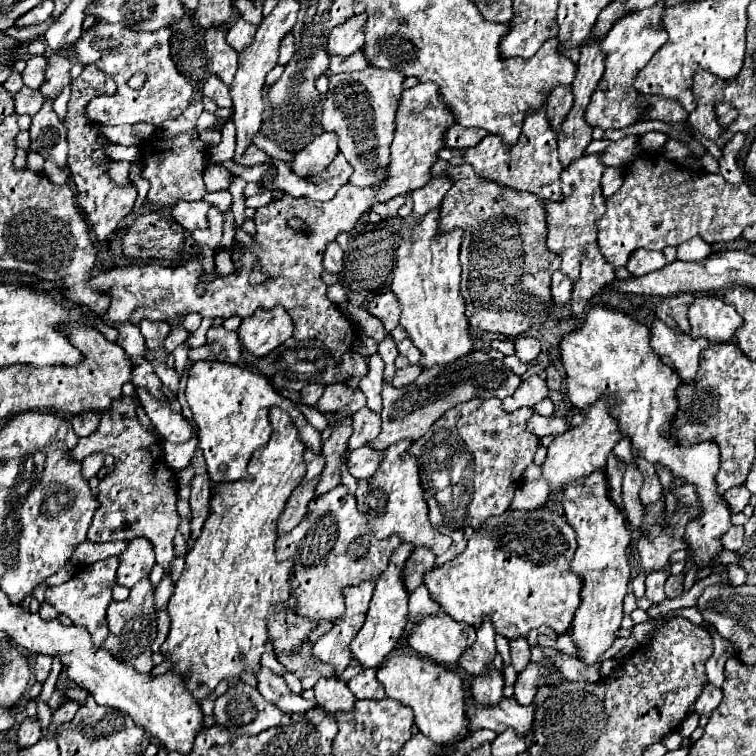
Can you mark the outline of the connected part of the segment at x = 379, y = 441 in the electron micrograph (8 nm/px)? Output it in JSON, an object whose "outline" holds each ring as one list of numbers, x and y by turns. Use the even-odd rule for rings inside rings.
{"outline":[[473,350,471,354,455,360,453,364,423,370,421,376,405,388,389,386,389,398,387,400,383,398,381,432,375,438,375,442,367,442,367,446,371,450,385,450,391,444,405,440,405,438,417,440,449,408,463,404,463,402,469,402,473,398,499,398,499,400,503,400,503,398,511,396,519,384,521,384,521,378,515,376,503,362,491,360,489,356,485,356,485,352,479,352,479,350]]}

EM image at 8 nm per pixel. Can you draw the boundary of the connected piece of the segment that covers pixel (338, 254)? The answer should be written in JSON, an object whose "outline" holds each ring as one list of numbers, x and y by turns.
{"outline":[[337,242,327,244,323,268,327,272,341,272,341,268,343,268,343,250,341,250,341,246]]}

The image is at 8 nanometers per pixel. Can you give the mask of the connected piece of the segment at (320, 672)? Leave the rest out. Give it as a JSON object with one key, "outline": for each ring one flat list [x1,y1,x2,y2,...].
{"outline":[[305,640,305,644,293,648,289,654,285,654,285,652,279,654,277,660,303,682,303,690,313,688,321,676,335,676,333,666,321,664,321,660,315,660,313,644,309,640]]}

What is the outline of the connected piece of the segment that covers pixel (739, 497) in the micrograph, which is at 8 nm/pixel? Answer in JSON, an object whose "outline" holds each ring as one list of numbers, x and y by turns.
{"outline":[[735,486,735,488,727,490,727,492,723,494,723,498,727,500,731,512,743,512,743,508,749,504,751,492,749,492,745,486]]}

